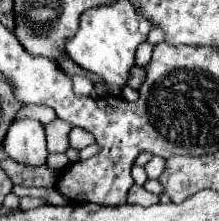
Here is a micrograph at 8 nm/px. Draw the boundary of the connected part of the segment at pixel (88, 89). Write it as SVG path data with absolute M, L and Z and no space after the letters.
M74 75L74 77L72 77L72 81L74 81L74 93L84 95L84 97L92 93L94 83L92 83L92 79L90 79L90 77L86 77L86 75Z

